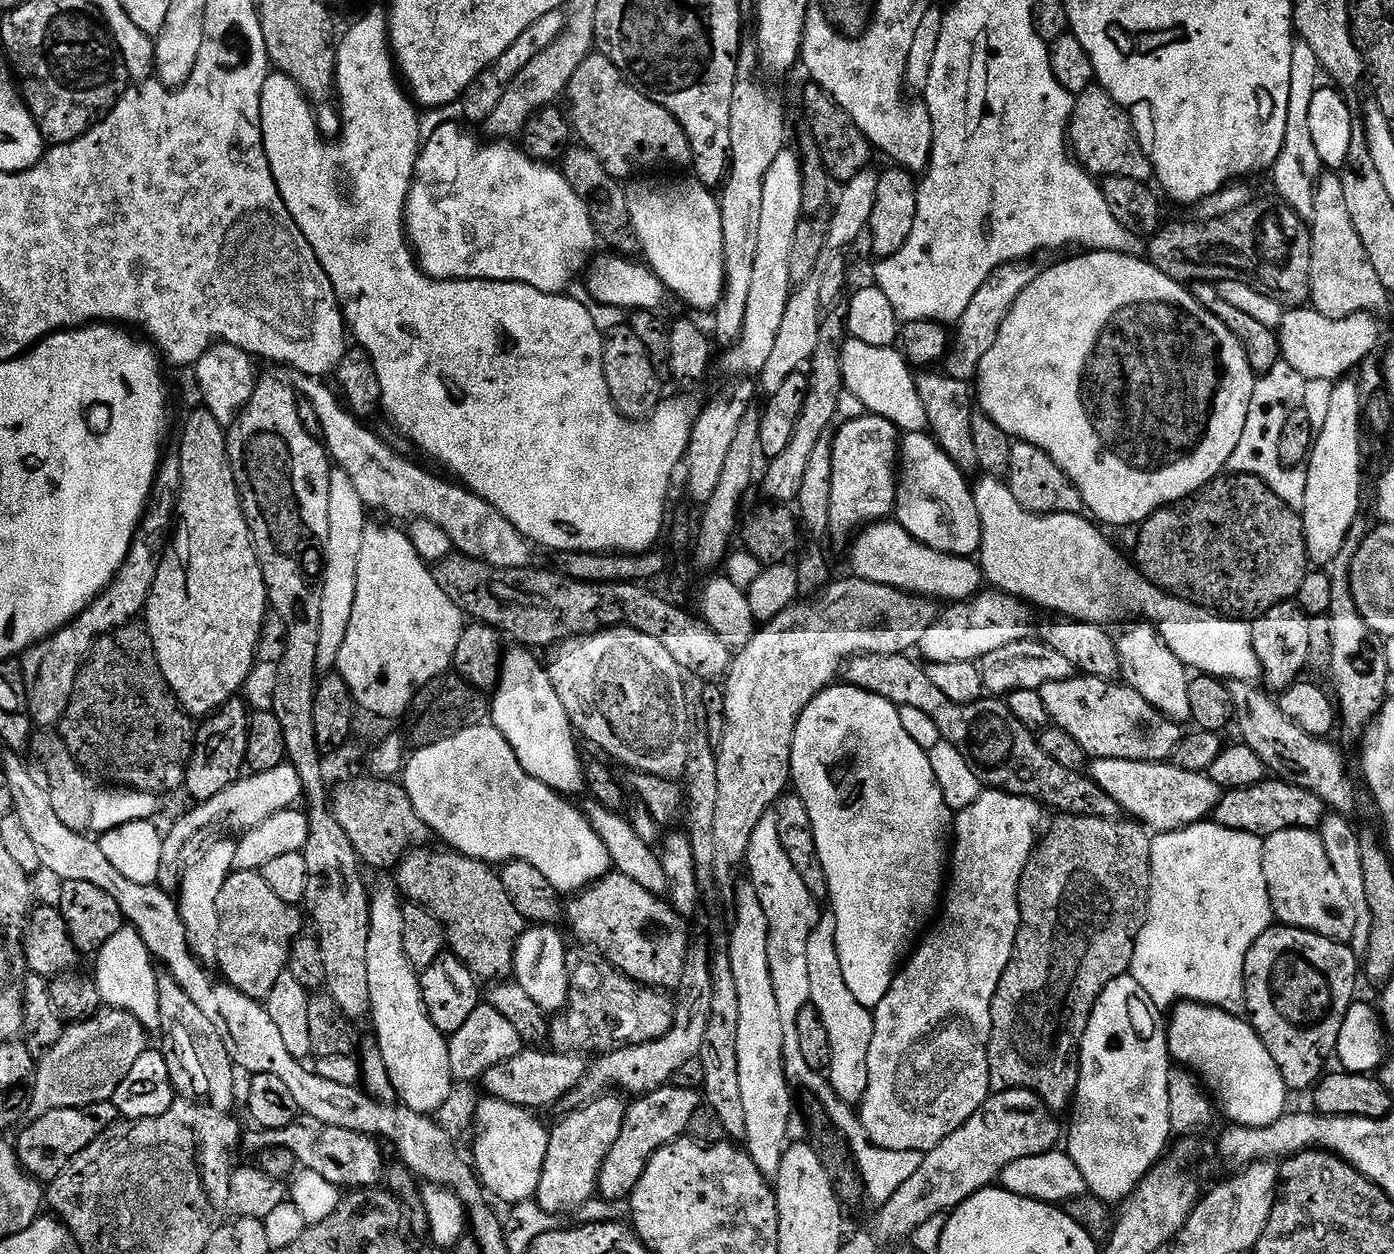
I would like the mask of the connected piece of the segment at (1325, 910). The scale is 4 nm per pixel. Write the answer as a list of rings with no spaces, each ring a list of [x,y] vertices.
[[[1307,828],[1282,830],[1264,840],[1262,870],[1266,874],[1266,886],[1272,903],[1272,915],[1281,925],[1301,928],[1314,934],[1322,934],[1331,940],[1348,942],[1354,929],[1354,909],[1342,886],[1341,879],[1334,872],[1334,866],[1327,857],[1326,846],[1319,831]]]

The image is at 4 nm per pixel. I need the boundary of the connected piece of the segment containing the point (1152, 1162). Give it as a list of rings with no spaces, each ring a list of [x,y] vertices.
[[[1131,974],[1110,982],[1098,998],[1080,1043],[1080,1077],[1076,1095],[1070,1105],[1072,1125],[1066,1128],[1066,1151],[1069,1158],[1082,1170],[1091,1195],[1102,1198],[1107,1204],[1119,1205],[1132,1195],[1144,1175],[1160,1163],[1164,1147],[1174,1136],[1170,1122],[1170,1090],[1168,1073],[1168,1025],[1165,1013],[1138,986]]]

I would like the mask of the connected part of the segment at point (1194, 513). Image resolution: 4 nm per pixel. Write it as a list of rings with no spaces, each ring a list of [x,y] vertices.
[[[1246,473],[1217,476],[1215,480],[1210,481],[1206,486],[1202,486],[1194,494],[1176,500],[1173,504],[1167,504],[1164,508],[1159,508],[1153,516],[1149,516],[1143,524],[1139,525],[1138,532],[1140,532],[1140,537],[1136,540],[1134,564],[1138,571],[1144,575],[1144,579],[1149,580],[1154,586],[1158,586],[1163,592],[1177,596],[1179,600],[1185,600],[1194,606],[1205,608],[1207,612],[1214,612],[1229,618],[1243,618],[1245,621],[1251,622],[1257,616],[1266,614],[1266,610],[1270,610],[1276,604],[1295,601],[1298,589],[1302,587],[1302,581],[1305,580],[1306,574],[1310,570],[1303,515],[1288,506],[1262,478]]]

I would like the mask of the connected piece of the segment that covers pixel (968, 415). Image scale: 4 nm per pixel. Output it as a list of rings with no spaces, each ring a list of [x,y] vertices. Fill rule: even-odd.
[[[924,370],[916,376],[916,389],[918,398],[922,398],[922,406],[926,410],[928,428],[941,450],[961,470],[975,469],[978,465],[978,453],[974,447],[974,434],[970,427],[974,411],[974,392],[969,381],[954,378],[943,370]]]

